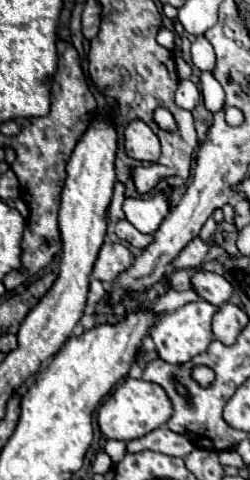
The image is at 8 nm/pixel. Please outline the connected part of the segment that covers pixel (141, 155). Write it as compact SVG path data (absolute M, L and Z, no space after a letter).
M130 122L126 126L124 150L134 160L156 162L160 158L160 142L144 122Z

